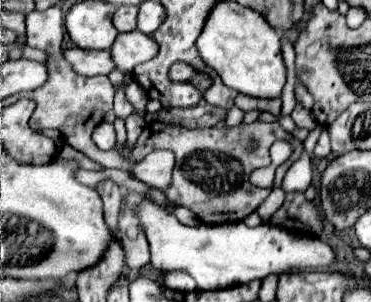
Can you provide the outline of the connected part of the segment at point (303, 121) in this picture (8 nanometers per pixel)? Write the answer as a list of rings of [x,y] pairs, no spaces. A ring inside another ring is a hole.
[[[297,102],[297,106],[295,106],[295,110],[291,112],[291,118],[293,118],[293,122],[295,122],[295,126],[297,126],[297,128],[313,130],[313,128],[317,126],[315,118],[311,116],[311,112],[309,112],[309,110],[305,110],[299,102]]]

